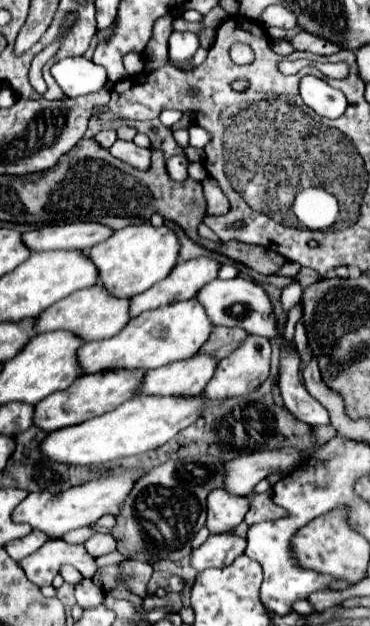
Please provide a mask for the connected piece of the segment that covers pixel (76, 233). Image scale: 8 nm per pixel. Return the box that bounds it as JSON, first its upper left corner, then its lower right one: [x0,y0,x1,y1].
[24,221,114,251]

